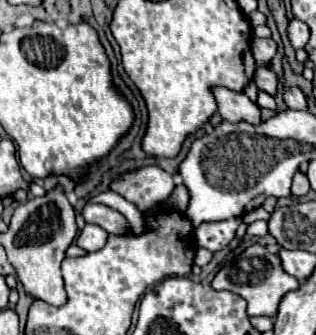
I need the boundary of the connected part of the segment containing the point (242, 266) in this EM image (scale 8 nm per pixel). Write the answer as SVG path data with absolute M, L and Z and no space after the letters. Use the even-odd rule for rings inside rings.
M253 244L249 246L241 258L239 258L239 264L227 264L223 266L217 276L213 278L211 286L215 290L229 290L229 292L235 292L237 296L241 296L243 300L247 300L247 316L273 316L277 312L277 306L279 306L279 300L289 292L289 290L295 290L299 288L299 282L283 272L281 264L279 264L279 258L275 254L269 254L263 246L259 244ZM237 272L239 276L241 274L247 274L247 280L245 282L239 282L237 280Z

